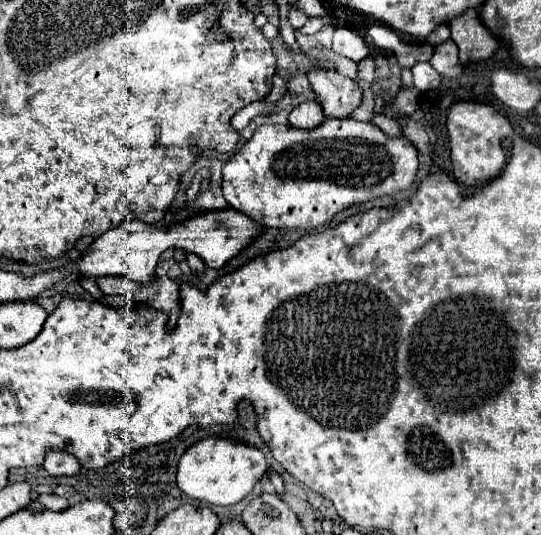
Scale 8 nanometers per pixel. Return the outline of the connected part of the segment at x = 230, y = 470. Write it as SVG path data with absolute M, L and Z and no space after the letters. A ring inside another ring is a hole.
M207 437L195 443L191 449L187 449L185 455L179 459L177 485L191 499L209 505L235 505L251 493L255 483L265 473L267 473L267 461L259 449L229 439Z

